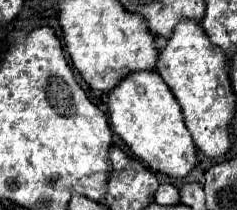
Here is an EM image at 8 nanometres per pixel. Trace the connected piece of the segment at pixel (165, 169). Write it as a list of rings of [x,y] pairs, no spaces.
[[[133,71],[123,77],[107,93],[109,121],[113,131],[127,147],[143,159],[151,171],[161,171],[171,177],[185,177],[195,165],[195,143],[183,123],[183,113],[177,99],[167,89],[157,71]]]

